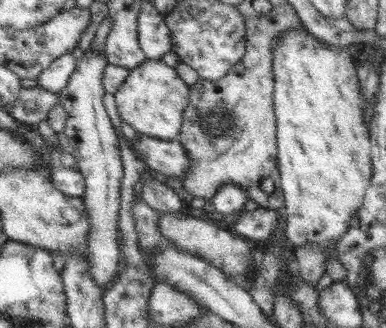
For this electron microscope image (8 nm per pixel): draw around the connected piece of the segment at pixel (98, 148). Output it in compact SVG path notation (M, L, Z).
M105 48L98 52L92 52L88 49L78 61L78 67L72 75L68 86L62 89L59 93L60 104L64 106L67 117L67 126L64 131L58 134L59 147L61 151L70 153L75 157L78 169L84 174L85 182L87 183L87 190L84 192L82 199L87 205L87 218L92 225L91 233L89 233L89 270L94 281L101 287L106 285L116 277L118 271L118 261L120 261L120 242L118 242L118 228L121 219L121 189L123 186L123 179L125 178L125 167L123 166L123 156L121 155L121 147L119 135L117 134L112 119L108 115L108 109L104 107L104 70L109 63L106 57Z

